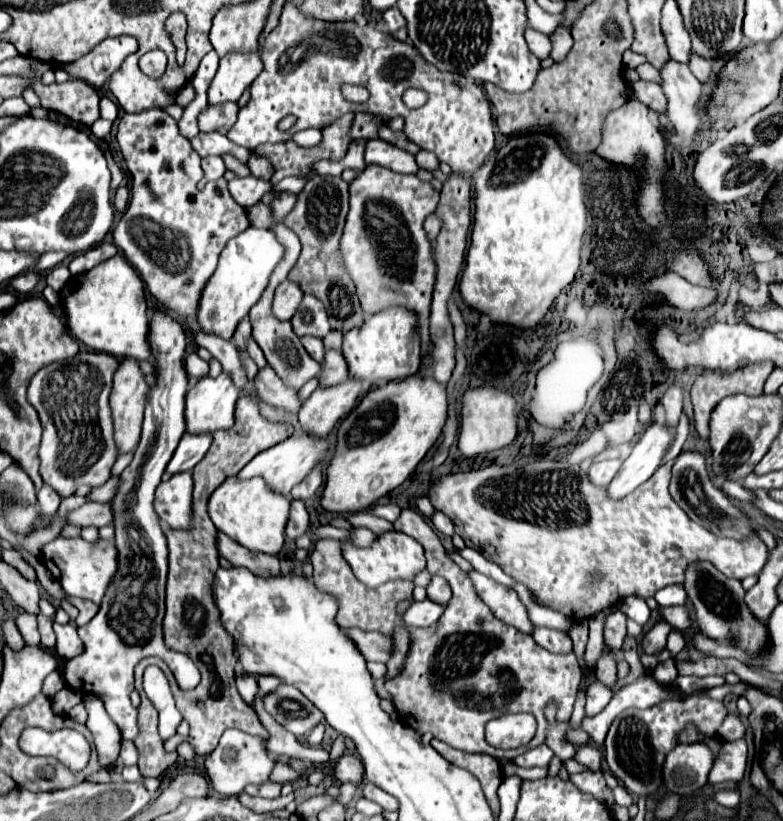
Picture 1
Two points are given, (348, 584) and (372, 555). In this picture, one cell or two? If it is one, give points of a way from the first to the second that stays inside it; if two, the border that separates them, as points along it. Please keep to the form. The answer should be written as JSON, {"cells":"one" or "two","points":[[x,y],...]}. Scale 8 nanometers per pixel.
{"cells":"two","points":[[344,544],[343,554],[345,560],[353,569],[355,576],[367,588],[375,589],[393,580],[400,579],[412,582]]}

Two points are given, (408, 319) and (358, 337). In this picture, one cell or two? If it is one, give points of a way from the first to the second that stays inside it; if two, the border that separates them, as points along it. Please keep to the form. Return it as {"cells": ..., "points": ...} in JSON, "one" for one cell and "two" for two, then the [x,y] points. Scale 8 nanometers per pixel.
{"cells":"one","points":[[385,340]]}

